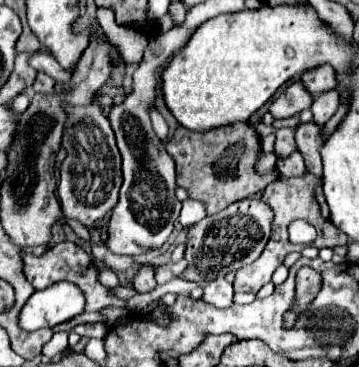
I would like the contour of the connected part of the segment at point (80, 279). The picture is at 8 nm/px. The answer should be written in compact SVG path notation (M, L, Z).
M72 241L58 243L58 245L50 247L50 249L46 249L44 255L40 255L40 257L34 257L30 251L26 251L24 253L24 275L32 283L32 287L36 287L36 289L46 289L48 285L52 285L56 281L62 281L62 279L76 283L86 295L86 311L100 311L100 309L104 309L108 305L120 305L120 307L126 305L126 301L120 301L120 299L112 297L110 291L104 285L98 283L98 279L96 279L98 269L92 263L90 255Z

